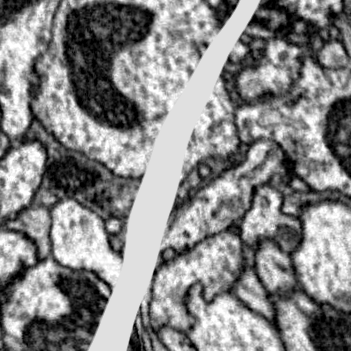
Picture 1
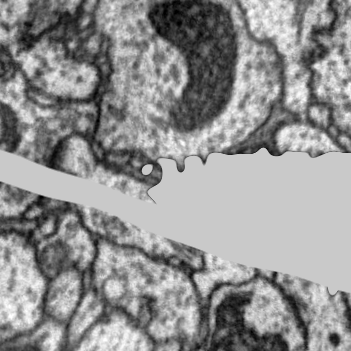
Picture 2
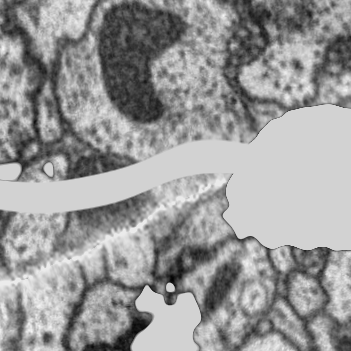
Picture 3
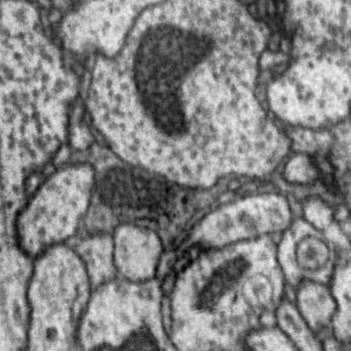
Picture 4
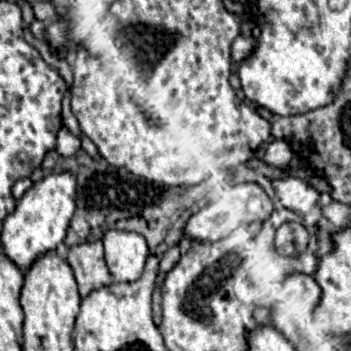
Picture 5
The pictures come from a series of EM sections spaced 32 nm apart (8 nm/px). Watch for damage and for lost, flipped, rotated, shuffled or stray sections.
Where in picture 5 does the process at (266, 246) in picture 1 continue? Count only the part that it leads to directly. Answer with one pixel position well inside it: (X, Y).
(297, 293)

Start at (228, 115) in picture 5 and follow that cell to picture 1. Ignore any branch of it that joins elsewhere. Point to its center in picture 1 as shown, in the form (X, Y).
(119, 83)

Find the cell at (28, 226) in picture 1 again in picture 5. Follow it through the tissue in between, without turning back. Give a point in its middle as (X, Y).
(87, 260)

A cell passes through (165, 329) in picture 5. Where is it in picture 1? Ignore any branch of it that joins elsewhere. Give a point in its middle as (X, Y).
(171, 284)

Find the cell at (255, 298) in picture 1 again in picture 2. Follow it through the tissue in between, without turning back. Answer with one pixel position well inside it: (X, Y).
(90, 307)

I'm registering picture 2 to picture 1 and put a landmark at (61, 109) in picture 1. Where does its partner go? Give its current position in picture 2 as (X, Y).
(247, 102)

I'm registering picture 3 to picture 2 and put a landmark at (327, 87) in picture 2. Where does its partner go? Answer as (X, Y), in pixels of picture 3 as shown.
(16, 119)

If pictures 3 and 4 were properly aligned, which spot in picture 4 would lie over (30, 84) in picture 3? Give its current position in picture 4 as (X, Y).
(60, 93)

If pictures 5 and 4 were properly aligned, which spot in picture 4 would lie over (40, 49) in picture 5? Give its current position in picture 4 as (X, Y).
(59, 44)

